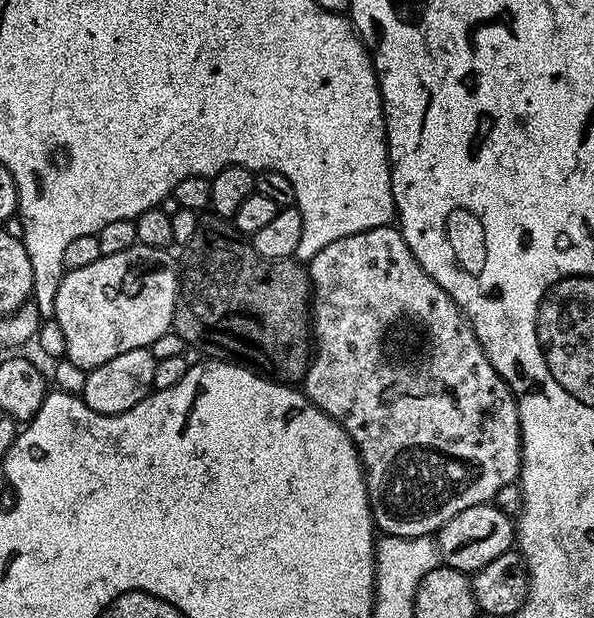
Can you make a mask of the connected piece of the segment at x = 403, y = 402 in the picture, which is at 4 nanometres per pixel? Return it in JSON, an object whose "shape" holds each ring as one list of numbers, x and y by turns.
{"shape":[[382,225,345,239,337,239,337,243,329,243,322,251,317,251,317,255,313,255,309,263,309,276,313,294,313,356,307,376,301,382,301,389,325,416,331,417,351,436,352,443,357,447,359,462,363,464,371,514,380,534,389,537,425,537,434,534,449,519,453,519,453,515,465,511,465,507,494,502,501,487,518,482,519,469,523,465,519,402,501,375,497,375,473,327,467,322,467,316,441,286,433,283,421,263,417,263,398,228]]}

